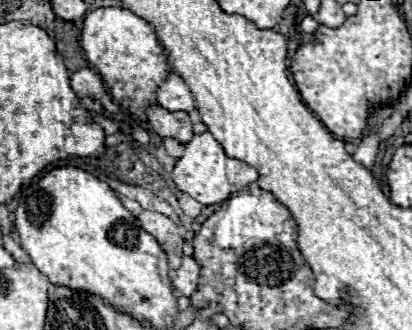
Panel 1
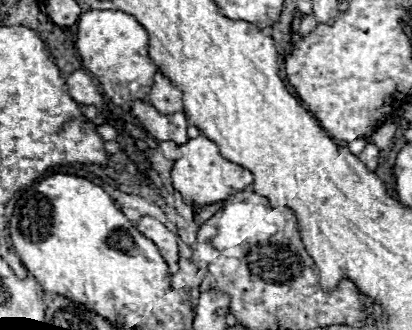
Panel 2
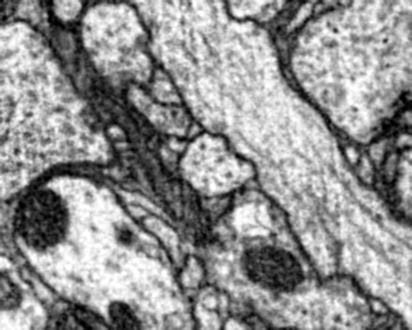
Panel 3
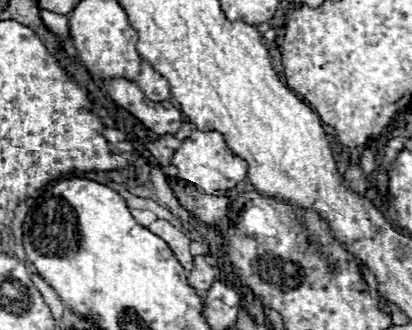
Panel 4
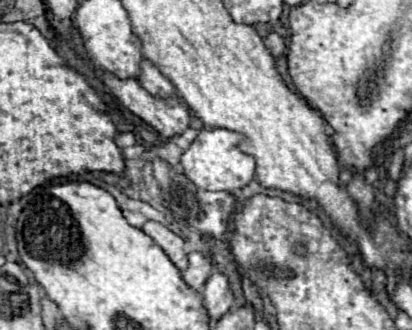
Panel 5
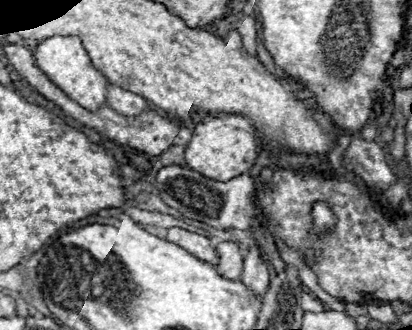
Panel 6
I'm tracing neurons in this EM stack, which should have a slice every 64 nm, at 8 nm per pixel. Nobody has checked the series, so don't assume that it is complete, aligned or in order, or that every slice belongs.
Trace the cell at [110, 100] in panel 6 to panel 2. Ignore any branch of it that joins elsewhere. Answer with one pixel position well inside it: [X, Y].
[164, 96]

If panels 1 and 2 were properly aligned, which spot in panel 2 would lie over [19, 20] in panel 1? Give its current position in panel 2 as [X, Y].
[15, 24]

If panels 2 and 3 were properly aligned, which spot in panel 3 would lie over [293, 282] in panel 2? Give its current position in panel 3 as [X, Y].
[289, 286]

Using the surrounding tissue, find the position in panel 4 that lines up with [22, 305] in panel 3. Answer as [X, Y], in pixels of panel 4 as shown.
[29, 306]

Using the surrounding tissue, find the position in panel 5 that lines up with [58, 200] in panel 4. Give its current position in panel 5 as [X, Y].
[51, 199]

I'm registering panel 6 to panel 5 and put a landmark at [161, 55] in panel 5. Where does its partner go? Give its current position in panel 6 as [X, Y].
[130, 78]

